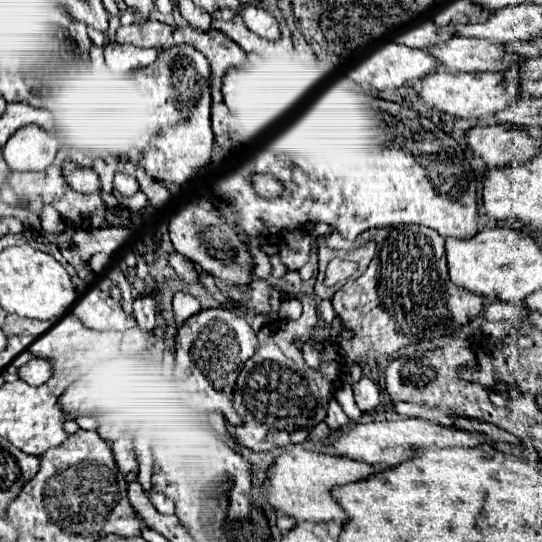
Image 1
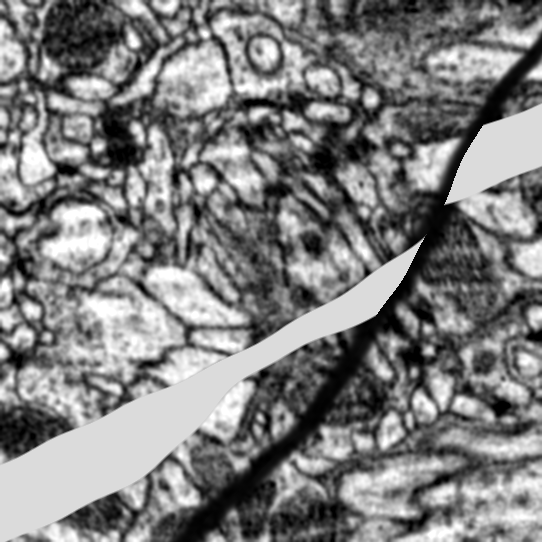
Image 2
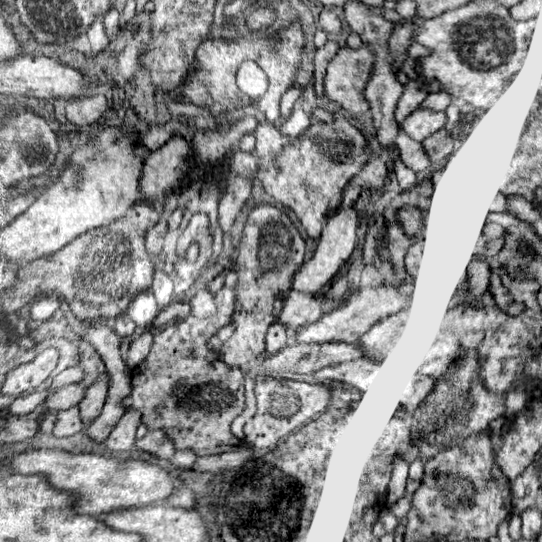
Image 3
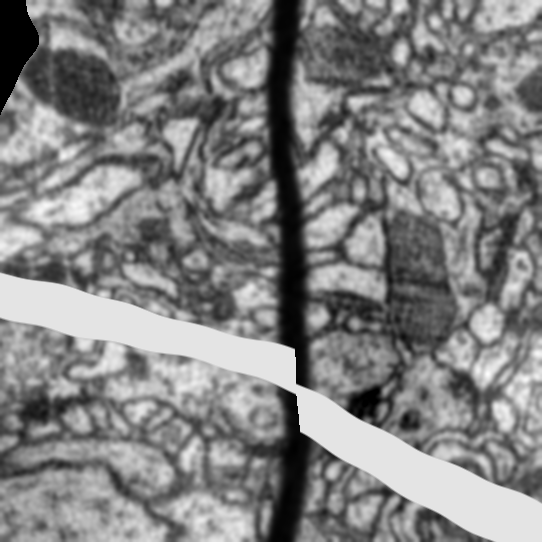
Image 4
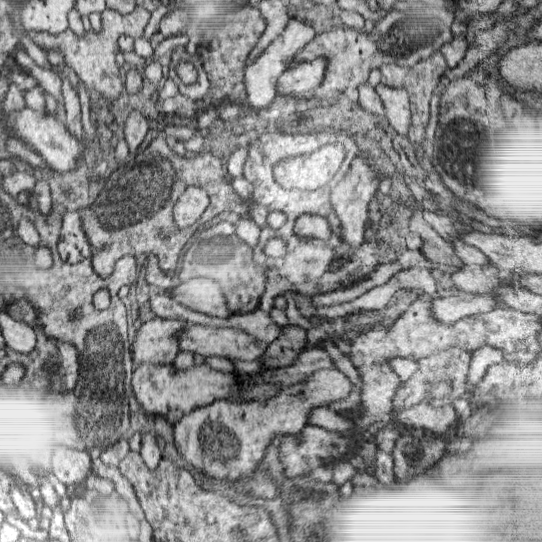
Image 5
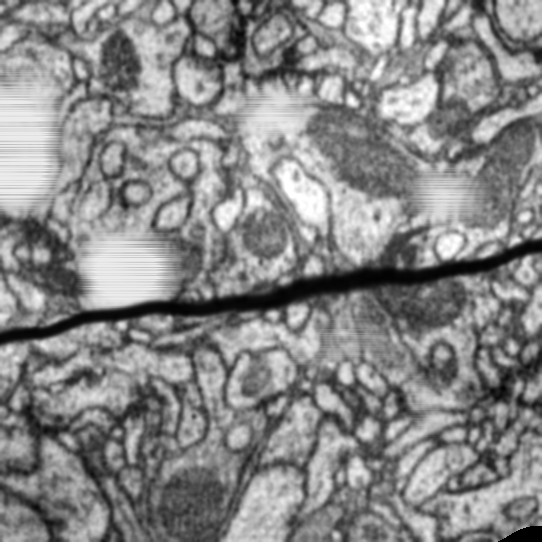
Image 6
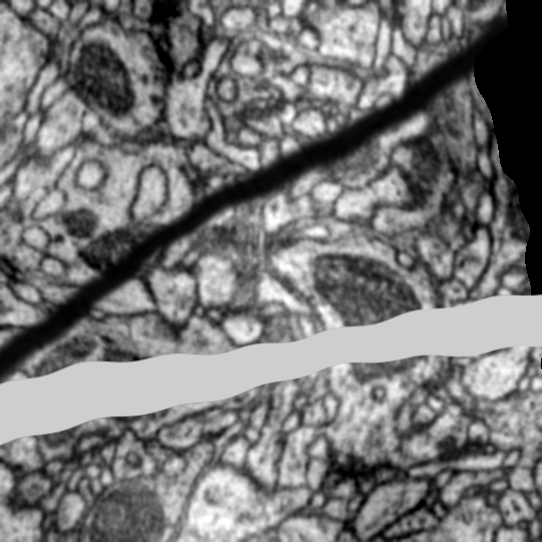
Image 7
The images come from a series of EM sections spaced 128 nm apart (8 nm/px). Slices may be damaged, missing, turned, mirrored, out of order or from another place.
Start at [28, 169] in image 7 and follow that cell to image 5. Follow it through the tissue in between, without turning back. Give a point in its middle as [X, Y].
[437, 249]

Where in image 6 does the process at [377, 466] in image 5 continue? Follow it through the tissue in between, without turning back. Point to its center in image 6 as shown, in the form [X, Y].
[114, 451]

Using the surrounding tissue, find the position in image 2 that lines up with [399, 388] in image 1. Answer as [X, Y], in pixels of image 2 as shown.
[460, 383]

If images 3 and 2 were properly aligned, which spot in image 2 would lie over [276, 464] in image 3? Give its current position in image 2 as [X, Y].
[296, 481]

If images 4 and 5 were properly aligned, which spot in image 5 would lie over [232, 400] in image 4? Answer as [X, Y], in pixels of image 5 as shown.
[352, 415]

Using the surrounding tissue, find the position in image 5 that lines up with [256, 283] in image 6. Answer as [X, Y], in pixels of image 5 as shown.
[218, 288]

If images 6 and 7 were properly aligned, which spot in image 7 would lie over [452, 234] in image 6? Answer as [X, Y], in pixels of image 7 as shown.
[391, 198]

